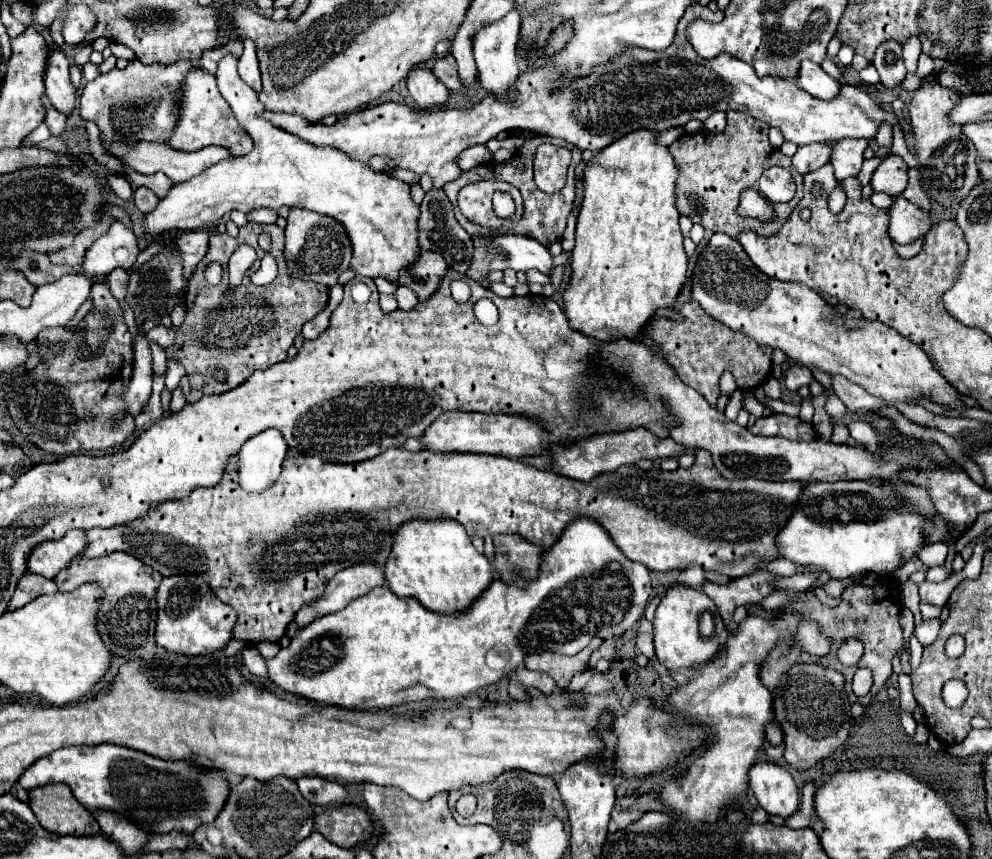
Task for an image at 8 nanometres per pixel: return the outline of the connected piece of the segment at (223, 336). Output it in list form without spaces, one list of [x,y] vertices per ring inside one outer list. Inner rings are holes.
[[[248,223],[248,225],[240,227],[238,237],[230,237],[228,233],[212,235],[210,249],[208,249],[206,257],[200,261],[200,265],[196,267],[196,271],[188,283],[186,319],[176,333],[174,347],[170,347],[166,351],[166,355],[176,357],[186,367],[188,375],[200,373],[206,379],[206,383],[200,389],[190,389],[188,379],[182,379],[180,385],[184,389],[186,401],[194,403],[202,395],[230,391],[230,389],[238,387],[240,383],[244,383],[256,369],[268,369],[270,365],[284,361],[286,351],[292,347],[302,325],[306,321],[312,321],[326,307],[326,301],[328,301],[326,285],[320,285],[320,289],[318,289],[318,283],[294,279],[288,273],[286,261],[284,261],[284,231],[278,225]],[[260,233],[270,233],[270,237],[272,237],[270,253],[278,261],[282,275],[278,275],[270,285],[264,285],[264,287],[254,285],[250,281],[250,277],[246,275],[238,289],[228,291],[228,259],[238,249],[238,245],[242,245],[242,243],[252,245],[258,253],[258,261],[256,261],[256,267],[252,267],[250,271],[256,271],[260,267],[260,259],[264,257],[264,251],[258,247]],[[210,263],[220,263],[224,269],[222,281],[216,287],[212,287],[204,277],[204,271]],[[216,369],[226,369],[228,381],[224,381],[224,383],[212,381],[210,375]]]

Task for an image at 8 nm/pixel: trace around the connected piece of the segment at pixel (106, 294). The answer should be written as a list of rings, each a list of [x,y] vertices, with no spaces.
[[[96,283],[96,285],[92,285],[90,297],[92,297],[92,301],[94,301],[94,307],[96,307],[96,309],[102,309],[102,311],[120,309],[120,305],[116,303],[116,299],[114,299],[114,295],[110,293],[108,285],[104,285],[104,283]]]

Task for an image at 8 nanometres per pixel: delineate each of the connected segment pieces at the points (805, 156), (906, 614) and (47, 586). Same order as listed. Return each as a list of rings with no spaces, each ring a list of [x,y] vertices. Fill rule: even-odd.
[[[816,143],[816,145],[804,145],[798,149],[798,153],[792,157],[792,167],[800,173],[806,175],[810,171],[820,169],[824,163],[828,163],[830,157],[830,147],[828,143]]]
[[[903,608],[900,613],[900,625],[903,629],[903,636],[905,641],[909,641],[915,628],[915,619],[913,613],[906,608]]]
[[[26,573],[20,581],[18,581],[18,587],[8,603],[8,609],[6,611],[14,611],[14,609],[20,609],[24,607],[26,603],[34,601],[36,597],[40,595],[48,595],[48,593],[56,593],[58,587],[52,579],[46,579],[46,577],[40,577],[40,575],[34,575],[34,573]]]

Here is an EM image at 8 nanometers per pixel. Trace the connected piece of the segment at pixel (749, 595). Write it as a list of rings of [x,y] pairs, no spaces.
[[[756,571],[752,575],[740,577],[740,579],[732,579],[728,585],[716,585],[710,581],[704,581],[702,591],[716,603],[720,617],[724,619],[724,625],[730,633],[736,631],[736,625],[732,623],[732,615],[734,609],[740,605],[748,605],[748,603],[760,603],[766,595],[770,595],[772,589],[772,581],[776,581],[778,577],[768,575],[764,571]]]

